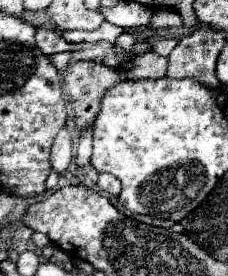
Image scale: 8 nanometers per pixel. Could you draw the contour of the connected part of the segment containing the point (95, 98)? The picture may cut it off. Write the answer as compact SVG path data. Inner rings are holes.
M86 60L68 64L64 72L64 92L74 108L72 122L78 134L94 126L106 90L122 80L126 80L126 76L122 76L120 70L108 68L104 64Z

